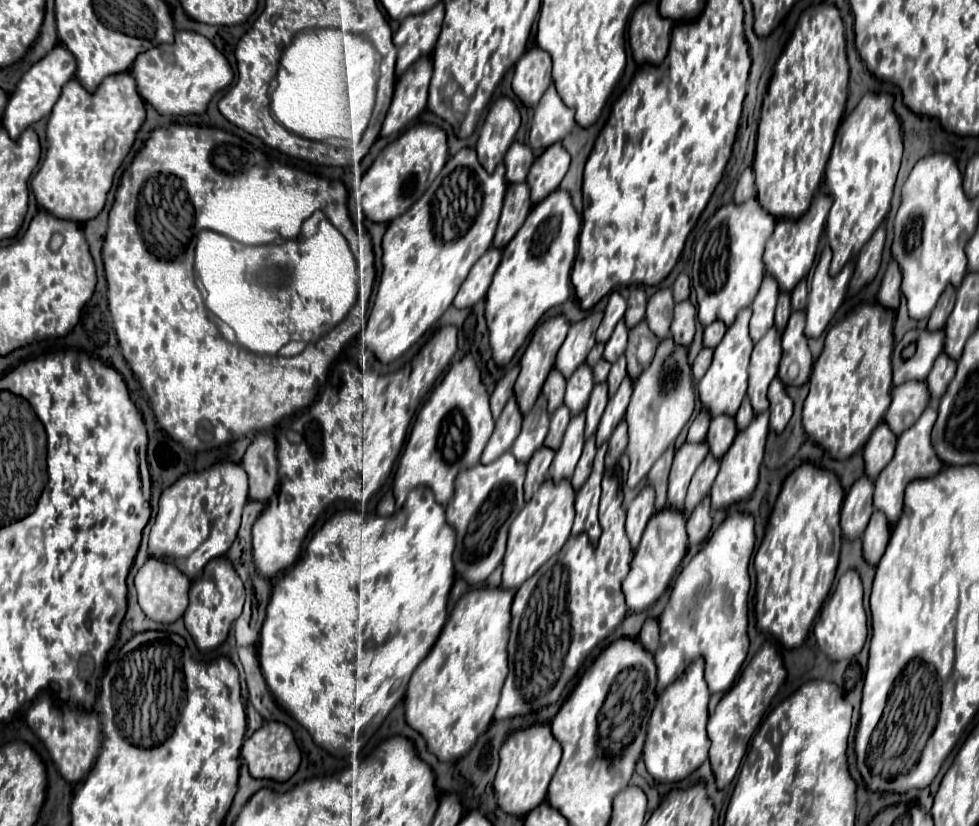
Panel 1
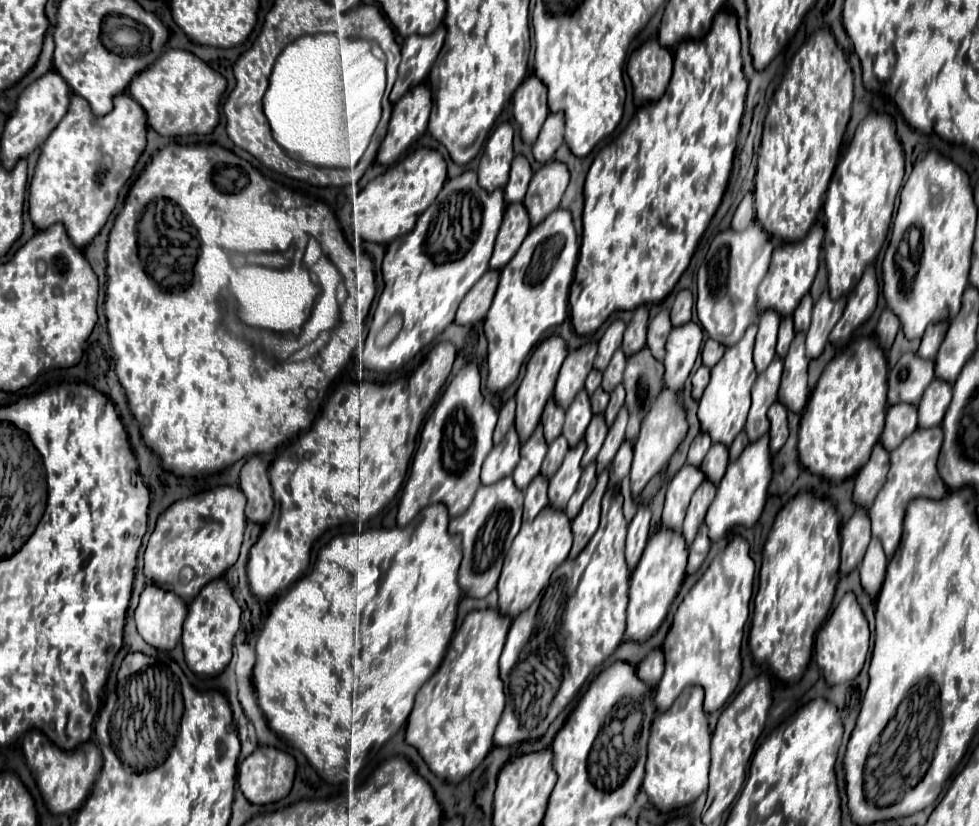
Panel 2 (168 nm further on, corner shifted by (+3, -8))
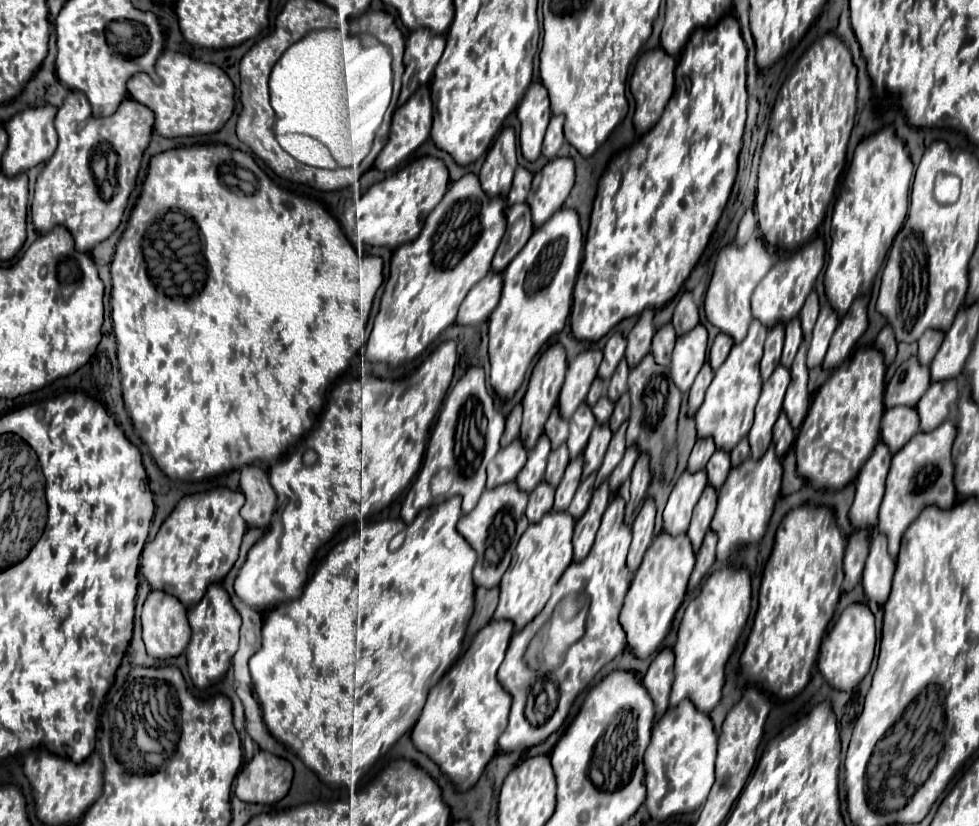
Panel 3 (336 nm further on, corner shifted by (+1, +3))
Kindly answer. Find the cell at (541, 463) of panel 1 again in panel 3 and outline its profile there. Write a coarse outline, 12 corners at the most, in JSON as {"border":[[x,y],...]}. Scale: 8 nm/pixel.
{"border":[[541,482],[527,504],[531,524],[539,522],[553,508],[555,488]]}

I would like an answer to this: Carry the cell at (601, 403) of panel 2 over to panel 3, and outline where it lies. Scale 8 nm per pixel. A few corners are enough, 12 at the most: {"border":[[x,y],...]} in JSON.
{"border":[[607,396],[593,406],[599,424],[607,424],[613,404]]}

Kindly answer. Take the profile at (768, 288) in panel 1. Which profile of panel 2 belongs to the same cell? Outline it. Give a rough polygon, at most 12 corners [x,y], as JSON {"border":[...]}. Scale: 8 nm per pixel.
{"border":[[759,315],[753,361],[761,373],[775,355],[779,315]]}

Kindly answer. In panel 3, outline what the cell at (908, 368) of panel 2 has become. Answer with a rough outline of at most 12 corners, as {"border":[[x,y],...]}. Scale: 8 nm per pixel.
{"border":[[909,358],[885,392],[885,408],[917,406],[929,368]]}

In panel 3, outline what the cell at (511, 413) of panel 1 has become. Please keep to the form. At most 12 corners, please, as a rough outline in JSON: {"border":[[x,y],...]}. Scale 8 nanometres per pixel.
{"border":[[513,440],[487,466],[487,488],[513,482],[527,450]]}

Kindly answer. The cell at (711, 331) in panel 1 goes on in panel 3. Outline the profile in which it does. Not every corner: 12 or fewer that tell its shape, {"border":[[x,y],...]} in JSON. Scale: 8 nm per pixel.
{"border":[[717,334],[709,364],[717,370],[729,356],[733,338]]}

